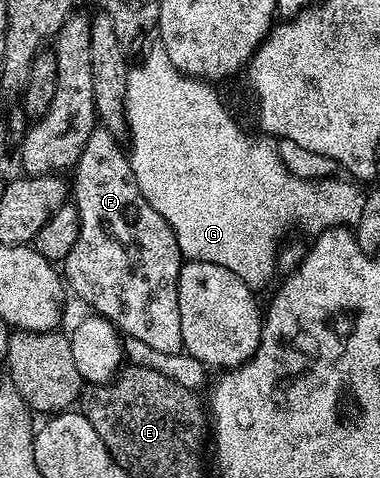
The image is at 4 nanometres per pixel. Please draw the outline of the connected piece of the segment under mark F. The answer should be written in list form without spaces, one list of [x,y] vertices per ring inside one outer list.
[[[97,127],[90,139],[86,139],[86,147],[82,147],[82,155],[76,160],[76,178],[70,181],[70,197],[80,216],[80,230],[70,255],[62,263],[62,273],[67,288],[80,289],[81,299],[92,301],[96,308],[93,310],[112,322],[124,337],[142,339],[146,347],[155,347],[157,351],[179,353],[184,345],[178,309],[178,277],[182,264],[178,239],[170,223],[166,223],[166,219],[146,203],[142,191],[138,191],[138,179],[134,179],[129,154],[119,143],[110,130]]]

